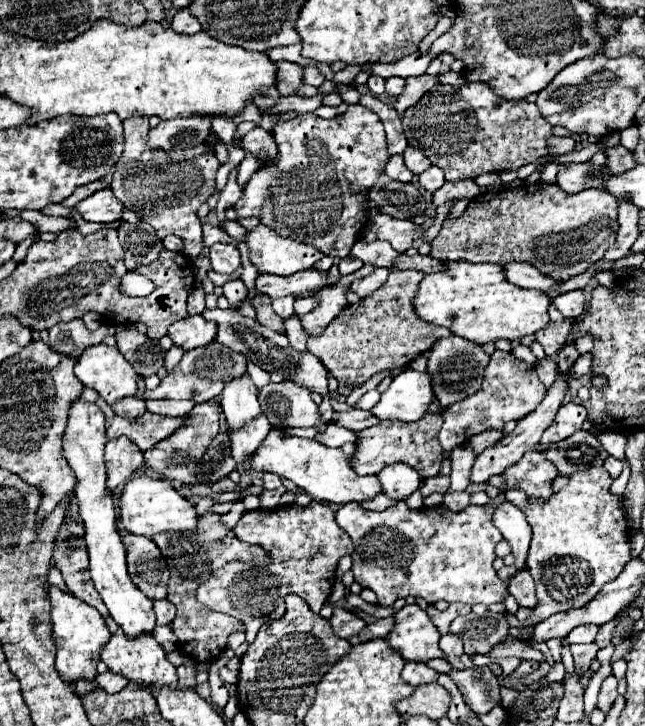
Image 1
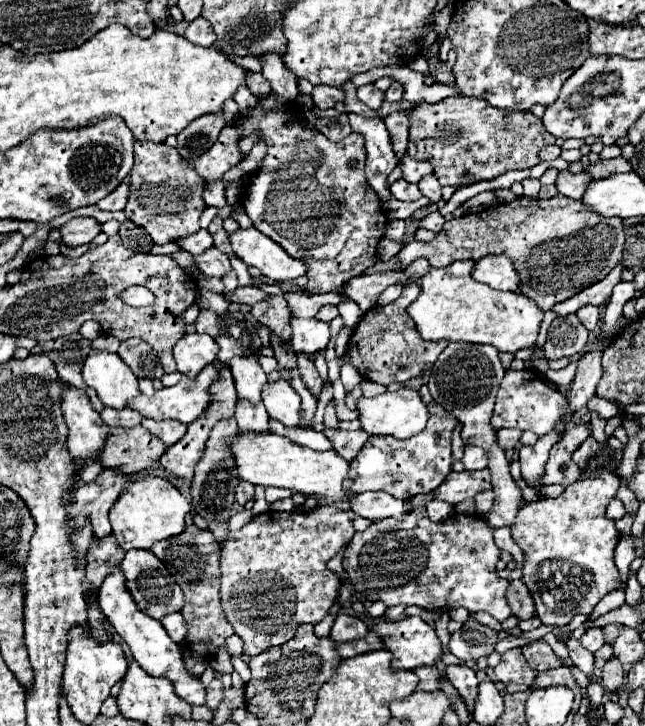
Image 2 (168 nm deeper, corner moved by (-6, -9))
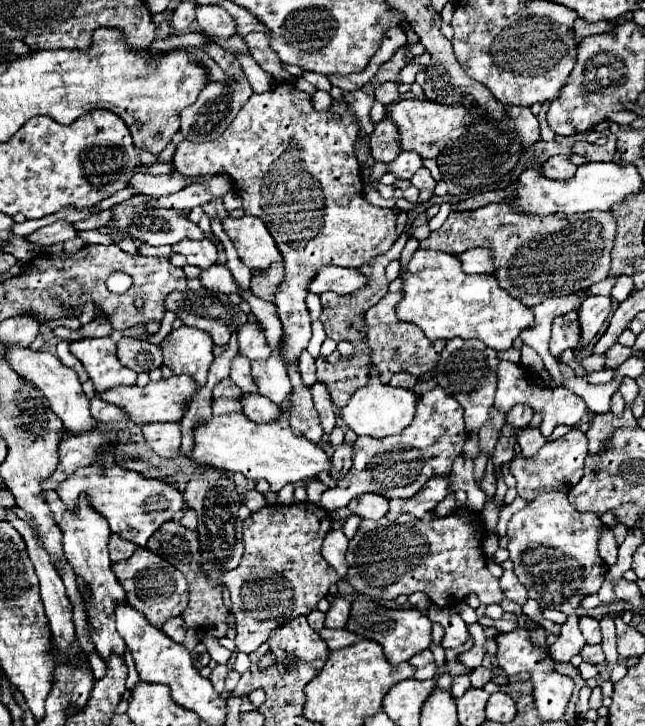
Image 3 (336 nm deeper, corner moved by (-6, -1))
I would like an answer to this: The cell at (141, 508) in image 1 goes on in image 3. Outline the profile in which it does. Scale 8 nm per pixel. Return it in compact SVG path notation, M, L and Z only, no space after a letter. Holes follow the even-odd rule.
M80 467L66 481L62 481L60 487L56 487L56 493L70 511L78 509L78 497L84 495L88 499L88 505L108 521L112 533L118 533L122 539L128 539L140 547L146 545L150 535L162 523L172 521L172 515L184 509L182 493L174 485L168 485L158 479L146 479L140 473L126 471L122 467Z

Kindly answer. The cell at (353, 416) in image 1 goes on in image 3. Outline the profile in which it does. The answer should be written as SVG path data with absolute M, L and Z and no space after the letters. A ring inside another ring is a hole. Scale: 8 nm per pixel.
M342 443L332 457L332 479L338 481L340 477L344 477L344 473L348 473L348 469L352 467L352 445Z

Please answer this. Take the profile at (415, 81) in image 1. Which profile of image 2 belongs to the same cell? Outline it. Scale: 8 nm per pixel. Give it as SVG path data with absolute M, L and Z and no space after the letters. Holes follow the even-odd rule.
M410 109L390 113L390 115L384 119L384 123L386 123L388 131L390 131L390 139L392 139L392 145L394 145L394 153L396 153L398 159L402 159L404 153L406 153L408 121L410 121Z

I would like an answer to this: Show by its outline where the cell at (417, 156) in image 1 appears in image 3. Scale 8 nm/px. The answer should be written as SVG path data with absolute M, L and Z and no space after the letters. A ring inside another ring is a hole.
M402 151L392 163L388 163L386 171L392 171L398 179L410 179L418 169L422 167L422 159L416 157L416 153Z

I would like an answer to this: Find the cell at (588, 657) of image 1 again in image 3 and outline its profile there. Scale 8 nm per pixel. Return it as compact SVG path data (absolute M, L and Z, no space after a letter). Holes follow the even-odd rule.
M572 613L572 615L568 615L568 621L562 625L558 641L554 645L550 645L548 653L554 661L566 663L574 655L578 655L582 647L584 647L584 637L582 637L582 631L578 629L578 615Z

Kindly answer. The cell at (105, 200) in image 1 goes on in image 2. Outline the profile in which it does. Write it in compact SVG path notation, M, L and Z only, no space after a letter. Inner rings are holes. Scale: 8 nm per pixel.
M76 217L76 219L70 219L60 231L62 231L64 243L70 247L76 247L76 245L90 243L102 231L102 225L94 217Z

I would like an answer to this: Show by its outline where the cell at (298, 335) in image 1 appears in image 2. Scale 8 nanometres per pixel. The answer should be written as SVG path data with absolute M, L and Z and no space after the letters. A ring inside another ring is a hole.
M296 353L296 359L298 359L298 371L300 371L304 385L310 389L310 393L314 397L318 397L320 391L322 391L322 379L318 377L318 371L312 363L312 357L306 355L306 353Z

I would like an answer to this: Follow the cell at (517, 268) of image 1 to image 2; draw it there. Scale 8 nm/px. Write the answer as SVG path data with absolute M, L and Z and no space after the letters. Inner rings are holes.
M488 255L480 261L476 261L476 265L472 269L472 277L476 281L482 281L482 283L490 285L492 289L500 289L500 291L518 291L518 287L520 287L520 277L514 271L512 261L508 261L508 257Z

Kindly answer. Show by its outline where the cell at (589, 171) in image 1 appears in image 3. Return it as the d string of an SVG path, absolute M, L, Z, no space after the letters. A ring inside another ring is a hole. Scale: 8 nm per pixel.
M554 155L548 161L542 163L540 167L542 175L548 179L558 179L558 181L566 181L576 173L576 165L570 161L568 155Z

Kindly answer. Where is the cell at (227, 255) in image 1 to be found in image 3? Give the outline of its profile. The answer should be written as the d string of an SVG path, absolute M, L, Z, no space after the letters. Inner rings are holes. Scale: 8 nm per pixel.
M184 239L176 245L172 245L172 251L184 255L190 265L196 265L200 269L208 269L210 265L216 265L216 259L218 259L218 251L216 251L214 243L208 239L200 239L200 241Z

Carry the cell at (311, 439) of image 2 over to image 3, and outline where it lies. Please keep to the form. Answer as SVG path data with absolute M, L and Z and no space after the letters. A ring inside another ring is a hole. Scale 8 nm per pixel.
M242 395L242 413L256 423L268 423L274 421L280 415L280 407L270 403L266 397L258 395L256 397L244 397Z

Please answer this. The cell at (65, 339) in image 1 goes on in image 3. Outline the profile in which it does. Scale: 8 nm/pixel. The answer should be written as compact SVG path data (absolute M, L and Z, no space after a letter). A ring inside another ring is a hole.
M60 341L58 343L58 359L66 365L66 367L70 367L70 369L74 369L76 373L78 373L78 379L80 379L80 383L84 383L84 381L88 381L88 373L84 371L84 367L82 367L82 363L68 351L68 341Z

